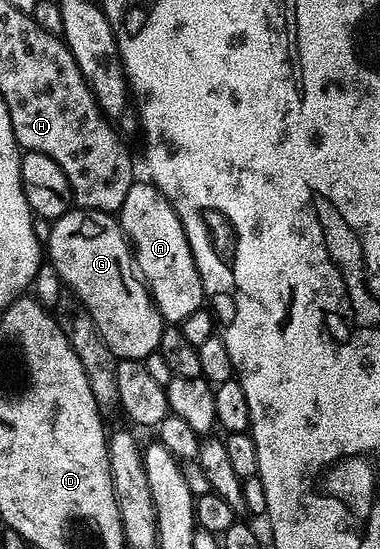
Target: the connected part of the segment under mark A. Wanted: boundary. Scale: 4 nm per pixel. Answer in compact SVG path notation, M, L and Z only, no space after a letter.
M133 182L130 193L126 193L126 201L122 201L120 206L118 226L134 252L135 266L165 324L178 325L183 319L190 317L190 313L205 306L204 286L186 233L170 201L157 189L155 183Z

